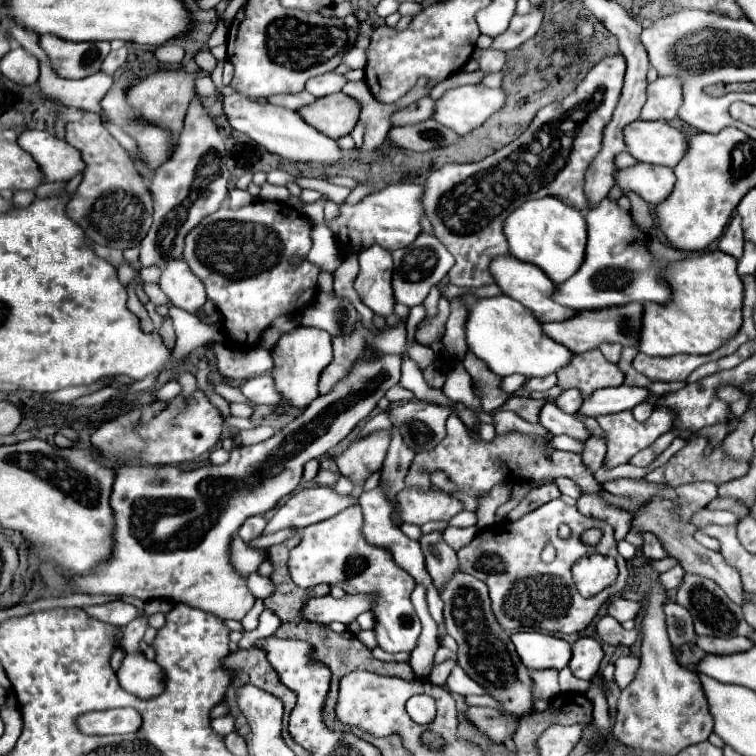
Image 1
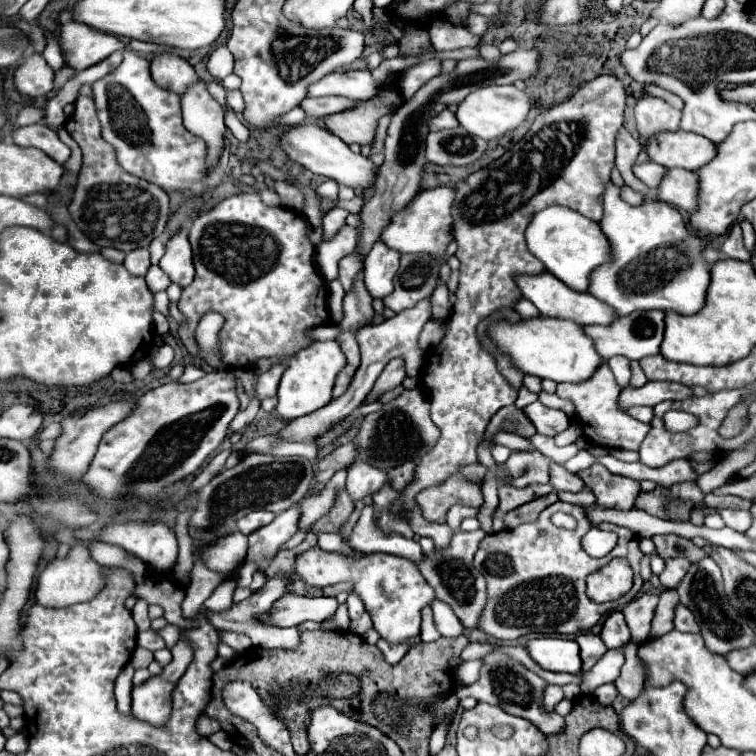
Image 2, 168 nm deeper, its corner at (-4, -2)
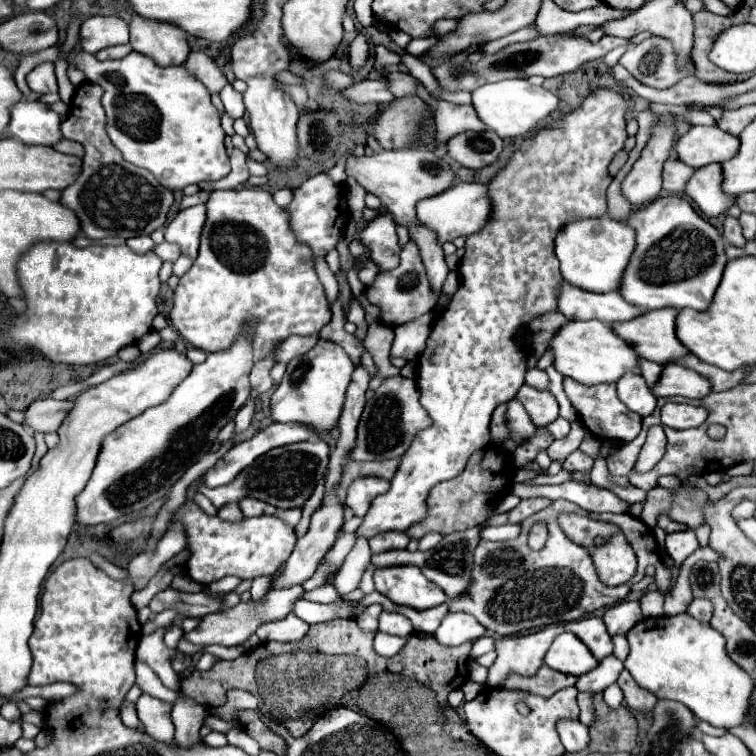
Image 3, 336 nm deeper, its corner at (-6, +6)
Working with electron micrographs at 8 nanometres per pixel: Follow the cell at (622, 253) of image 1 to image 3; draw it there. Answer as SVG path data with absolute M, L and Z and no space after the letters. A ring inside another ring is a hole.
M674 195L658 197L632 211L626 223L636 229L638 245L622 279L622 297L644 311L664 307L706 311L728 263L720 231L702 219L686 199Z

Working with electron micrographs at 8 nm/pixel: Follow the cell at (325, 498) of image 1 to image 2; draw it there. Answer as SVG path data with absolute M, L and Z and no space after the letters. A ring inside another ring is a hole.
M290 507L284 513L276 515L276 519L270 525L264 525L258 531L254 531L248 537L250 539L248 559L254 561L260 571L264 571L270 565L272 557L276 555L278 547L296 533L298 521L300 521L298 507Z

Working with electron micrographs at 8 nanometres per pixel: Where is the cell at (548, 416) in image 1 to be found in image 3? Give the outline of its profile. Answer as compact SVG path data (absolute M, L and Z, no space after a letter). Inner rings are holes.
M522 385L516 393L516 399L524 405L536 427L544 427L558 417L558 401L550 391L538 391L534 387Z

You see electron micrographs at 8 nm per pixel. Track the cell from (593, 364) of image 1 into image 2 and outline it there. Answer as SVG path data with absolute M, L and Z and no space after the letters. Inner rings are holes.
M604 363L602 369L598 369L586 383L562 383L558 385L556 395L574 401L578 417L584 423L584 435L590 439L590 443L600 445L600 447L610 447L610 449L626 449L626 451L638 451L642 445L644 435L650 431L650 423L642 423L628 413L620 411L616 407L616 399L620 395L620 385L616 383L608 363Z

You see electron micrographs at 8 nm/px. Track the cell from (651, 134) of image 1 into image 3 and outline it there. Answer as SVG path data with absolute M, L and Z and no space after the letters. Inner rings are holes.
M692 127L684 137L680 137L676 151L682 163L700 169L710 163L724 163L736 155L740 149L740 139L718 127Z

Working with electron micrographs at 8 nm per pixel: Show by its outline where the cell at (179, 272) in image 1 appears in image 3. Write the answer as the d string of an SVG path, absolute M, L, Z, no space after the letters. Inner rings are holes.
M194 205L180 211L176 219L164 229L166 241L178 243L182 247L182 253L188 253L192 259L196 259L204 219L206 219L206 205Z

